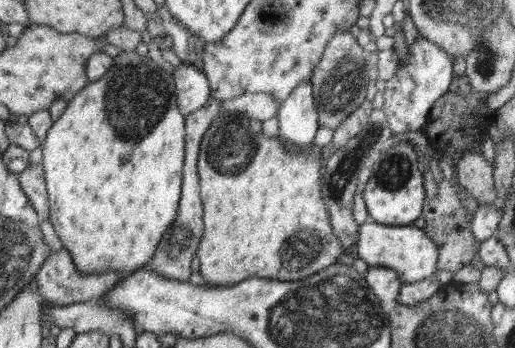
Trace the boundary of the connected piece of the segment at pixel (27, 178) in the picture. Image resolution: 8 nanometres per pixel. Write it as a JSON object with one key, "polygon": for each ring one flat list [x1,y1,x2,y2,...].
{"polygon":[[29,164,24,171,17,175,23,192,27,195,40,218,50,220,48,194,43,173,44,170,41,164]]}

